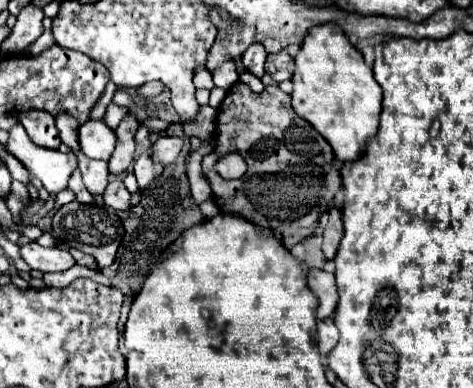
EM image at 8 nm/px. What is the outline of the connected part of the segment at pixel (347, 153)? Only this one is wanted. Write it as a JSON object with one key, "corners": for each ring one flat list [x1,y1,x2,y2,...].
{"corners":[[338,24,310,28,294,62,294,112,308,120,330,142,338,160,358,160,366,150,366,140,376,134,382,110,382,88,374,80,372,68,366,66,362,54,352,46]]}

